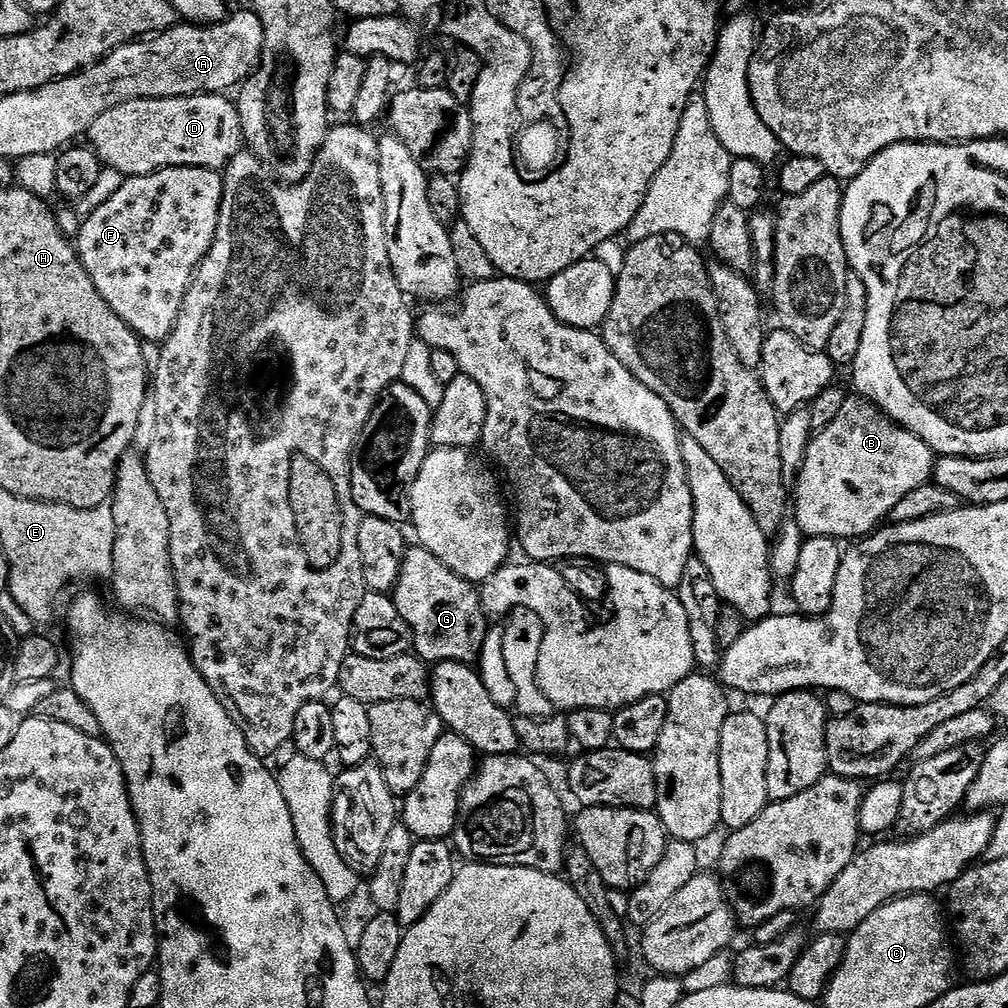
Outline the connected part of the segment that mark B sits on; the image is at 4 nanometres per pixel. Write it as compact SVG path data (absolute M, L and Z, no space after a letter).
M849 398L846 402L846 406L842 406L842 414L838 414L838 418L834 418L834 422L830 422L830 426L826 426L820 432L815 433L812 437L812 441L808 443L804 465L802 465L799 472L797 472L794 477L795 522L801 532L804 533L805 537L830 536L841 542L852 542L857 538L863 538L877 531L877 529L891 517L894 506L898 506L900 499L906 498L906 494L910 494L910 490L918 490L918 486L927 484L932 480L933 467L933 450L930 446L926 446L926 442L922 442L922 438L910 434L910 430L906 430L900 424L895 424L895 422L892 421L878 405L872 403L872 401L863 398Z

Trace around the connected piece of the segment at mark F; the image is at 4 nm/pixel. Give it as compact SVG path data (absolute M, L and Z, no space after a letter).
M163 168L154 174L127 177L120 190L83 217L80 231L74 237L82 266L90 274L90 282L94 282L94 290L106 298L106 306L141 341L162 342L172 333L196 267L206 258L216 237L223 189L224 177L217 169Z

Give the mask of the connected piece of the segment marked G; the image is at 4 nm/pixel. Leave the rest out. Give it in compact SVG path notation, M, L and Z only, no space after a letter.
M423 546L409 547L404 553L402 570L394 589L398 614L406 618L412 631L415 655L429 665L458 662L475 665L488 633L484 605L477 585L450 570Z

